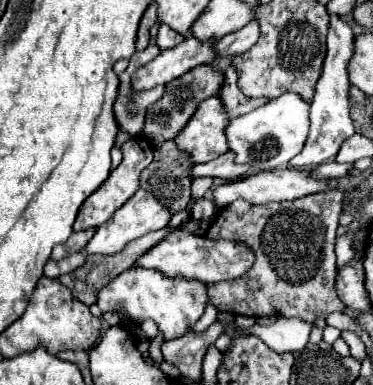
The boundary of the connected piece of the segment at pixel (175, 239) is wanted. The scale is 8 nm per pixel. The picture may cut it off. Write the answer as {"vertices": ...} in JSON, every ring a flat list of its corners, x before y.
{"vertices":[[176,230,164,242,148,250,144,258,136,262,136,266,142,268,154,268,168,276,184,276,184,278,198,278,206,284,212,282,224,282,224,280,236,280,242,278,254,264,254,252,246,246,246,242,240,240,212,240,206,236,192,236,188,232]]}

